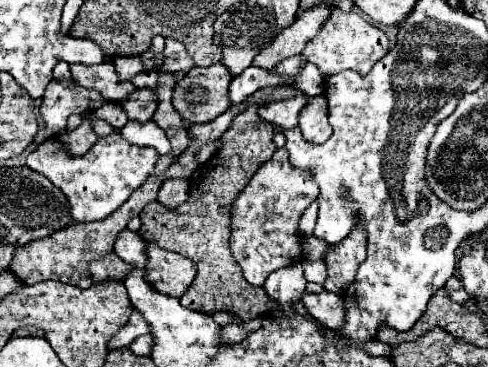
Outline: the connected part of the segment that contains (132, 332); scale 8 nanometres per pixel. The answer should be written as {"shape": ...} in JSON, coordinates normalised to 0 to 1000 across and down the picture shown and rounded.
{"shape":[[[270,847],[266,875],[238,913],[230,913],[230,924],[221,929],[221,951],[234,956],[234,951],[262,946],[283,913],[295,913],[295,907],[303,907],[303,880],[295,880],[287,869],[287,853],[283,847]]]}

